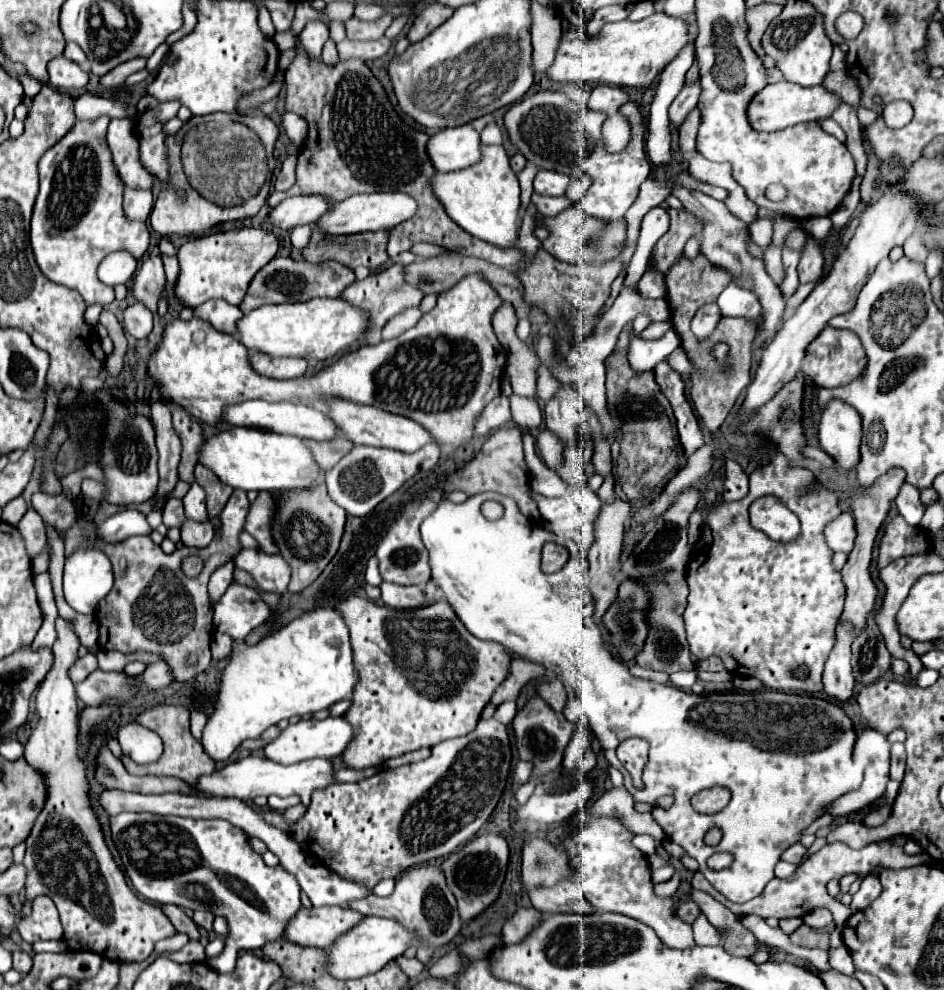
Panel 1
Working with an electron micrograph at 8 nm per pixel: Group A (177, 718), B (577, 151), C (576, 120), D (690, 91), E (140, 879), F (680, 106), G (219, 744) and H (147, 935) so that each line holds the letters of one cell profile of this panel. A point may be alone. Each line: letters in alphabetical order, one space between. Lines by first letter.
A
B C
D F
E
G
H

